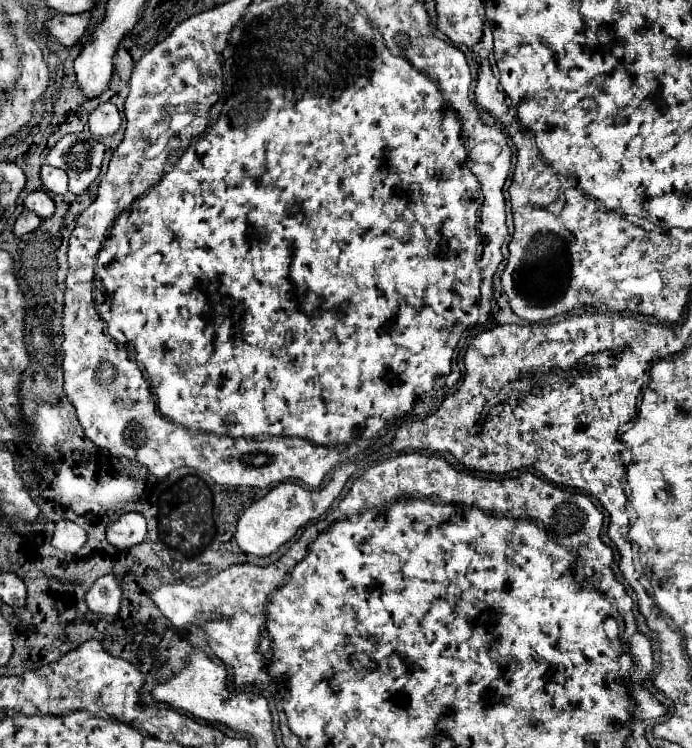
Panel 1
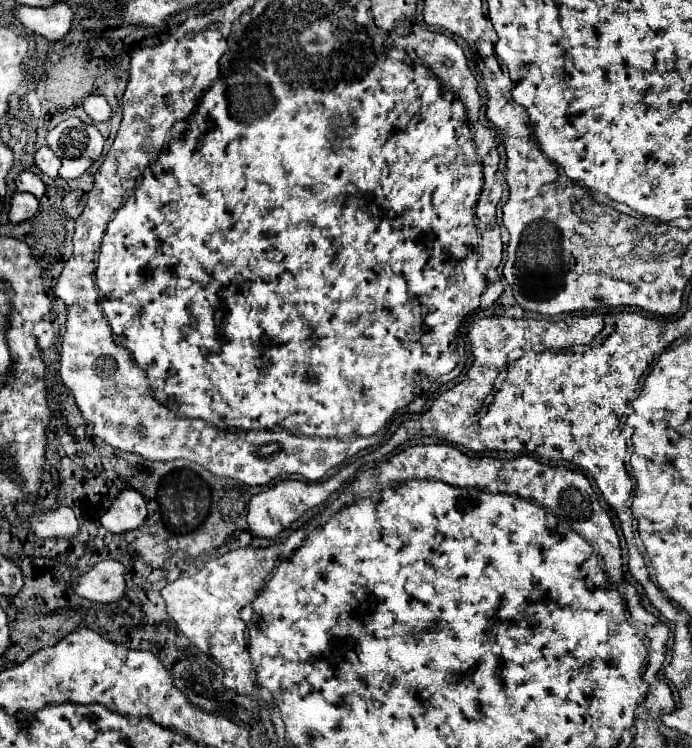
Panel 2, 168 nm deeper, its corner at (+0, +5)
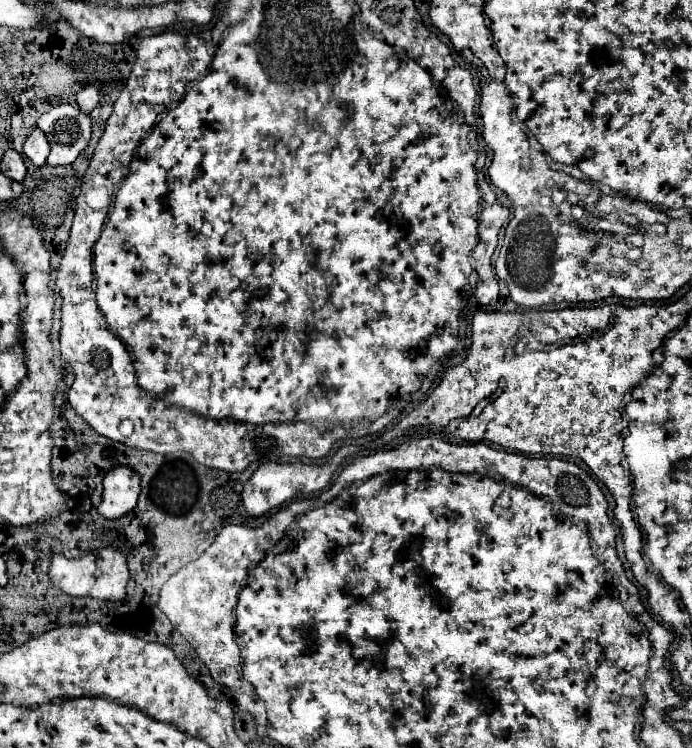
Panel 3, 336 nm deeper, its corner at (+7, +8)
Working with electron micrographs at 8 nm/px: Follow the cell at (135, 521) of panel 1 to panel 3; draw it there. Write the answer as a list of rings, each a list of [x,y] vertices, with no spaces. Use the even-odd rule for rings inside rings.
[[[118,466],[104,476],[104,496],[98,514],[108,520],[118,520],[128,514],[140,494],[140,476],[128,466]]]

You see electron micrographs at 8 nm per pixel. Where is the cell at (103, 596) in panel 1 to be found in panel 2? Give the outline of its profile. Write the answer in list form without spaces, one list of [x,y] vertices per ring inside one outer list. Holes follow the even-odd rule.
[[[99,561],[77,577],[75,593],[95,603],[119,601],[125,593],[125,567],[119,561]]]

